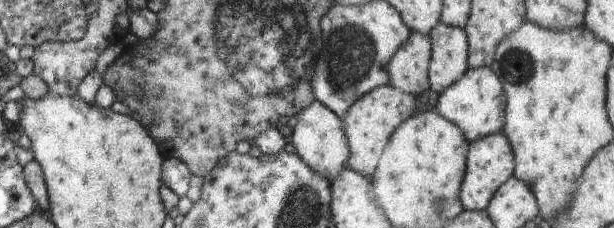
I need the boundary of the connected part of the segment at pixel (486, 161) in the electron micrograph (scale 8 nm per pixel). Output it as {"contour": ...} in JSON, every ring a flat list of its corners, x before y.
{"contour":[[503,133,488,135,470,143,466,172,460,187,460,200,464,211,484,211,499,186,513,176,514,155]]}

